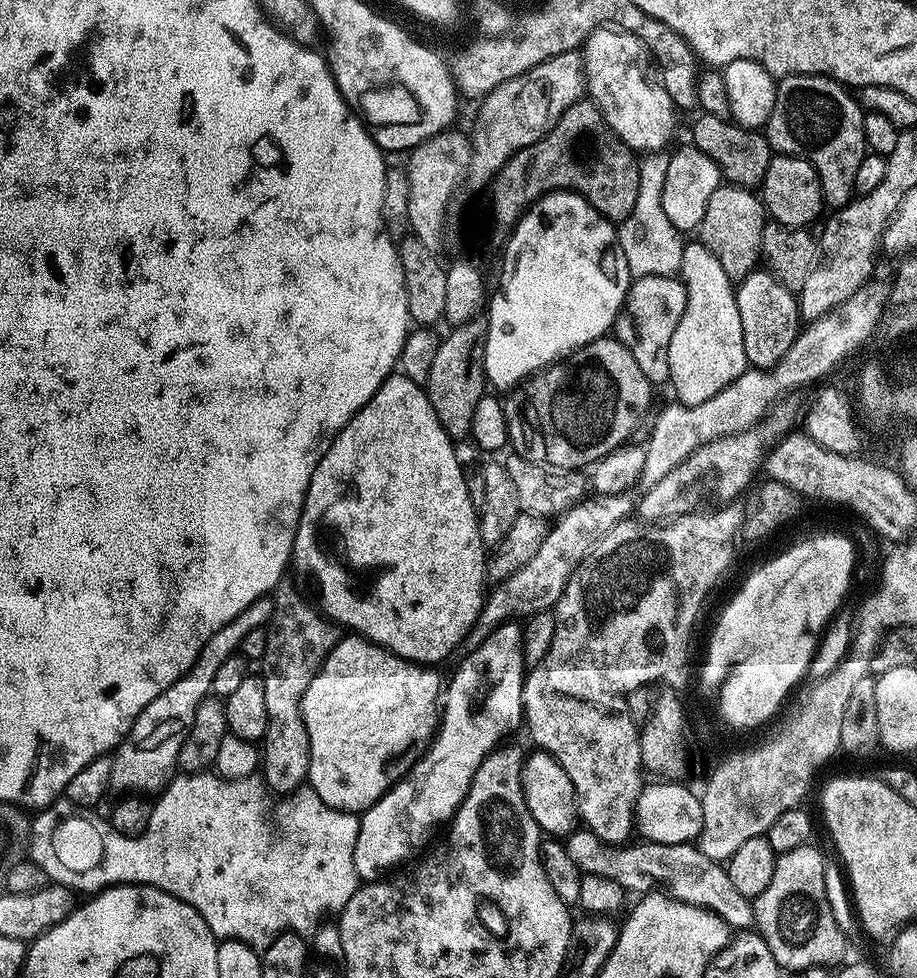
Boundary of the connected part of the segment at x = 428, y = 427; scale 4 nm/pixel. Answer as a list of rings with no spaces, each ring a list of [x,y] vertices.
[[[401,374],[387,376],[382,386],[378,386],[374,398],[370,398],[370,402],[366,402],[366,406],[362,406],[362,410],[358,410],[358,414],[354,414],[350,422],[346,422],[346,426],[334,438],[326,454],[322,454],[304,495],[302,514],[292,543],[291,567],[294,572],[296,568],[298,575],[309,576],[316,583],[316,596],[320,599],[318,608],[327,619],[341,629],[348,628],[344,630],[362,636],[365,640],[377,644],[379,648],[421,666],[436,666],[439,660],[446,659],[467,636],[470,636],[474,622],[480,619],[486,599],[486,545],[480,537],[478,511],[471,505],[470,495],[466,490],[466,468],[460,465],[460,460],[456,457],[456,448],[452,444],[455,444],[453,437],[448,435],[442,422],[438,422],[434,406],[430,406],[427,391]]]

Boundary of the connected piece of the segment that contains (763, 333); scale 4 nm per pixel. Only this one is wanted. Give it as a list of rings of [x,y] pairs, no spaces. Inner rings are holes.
[[[753,270],[735,285],[738,314],[742,318],[742,342],[754,368],[772,368],[790,350],[802,321],[797,297],[767,270]]]

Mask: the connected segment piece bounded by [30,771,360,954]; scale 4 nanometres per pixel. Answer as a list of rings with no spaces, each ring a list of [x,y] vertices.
[[[211,771],[173,775],[155,797],[150,826],[141,836],[118,834],[111,822],[95,816],[92,810],[72,810],[68,816],[69,801],[61,798],[35,813],[30,859],[46,870],[51,883],[65,884],[76,894],[95,894],[118,884],[154,886],[194,906],[216,937],[237,940],[262,954],[274,938],[286,931],[311,933],[328,910],[344,908],[358,887],[354,842],[360,816],[326,806],[316,792],[304,791],[292,804],[288,837],[272,833],[272,820],[268,817],[270,792],[260,778],[226,780]]]

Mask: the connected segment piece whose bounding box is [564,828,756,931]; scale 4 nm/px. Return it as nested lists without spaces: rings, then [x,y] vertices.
[[[577,828],[564,840],[568,856],[583,875],[614,881],[625,891],[635,894],[649,893],[659,885],[658,882],[662,882],[671,899],[710,909],[727,922],[729,929],[749,931],[755,927],[753,901],[740,894],[732,885],[727,869],[719,861],[707,858],[697,845],[660,844],[645,840],[639,843],[636,846],[613,846],[585,828]]]

